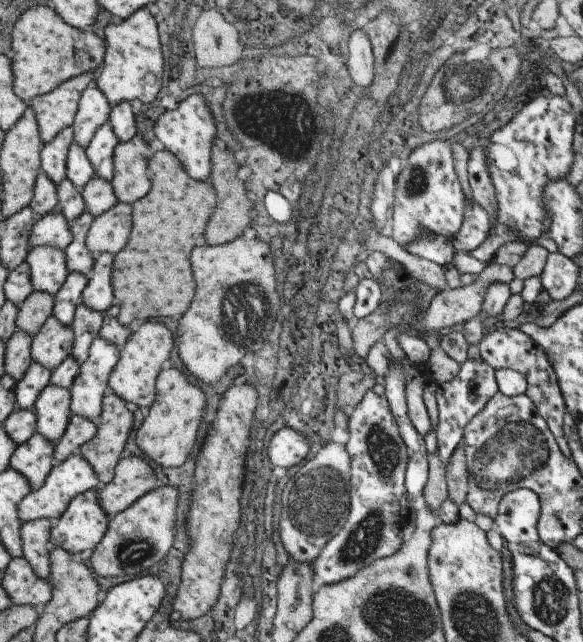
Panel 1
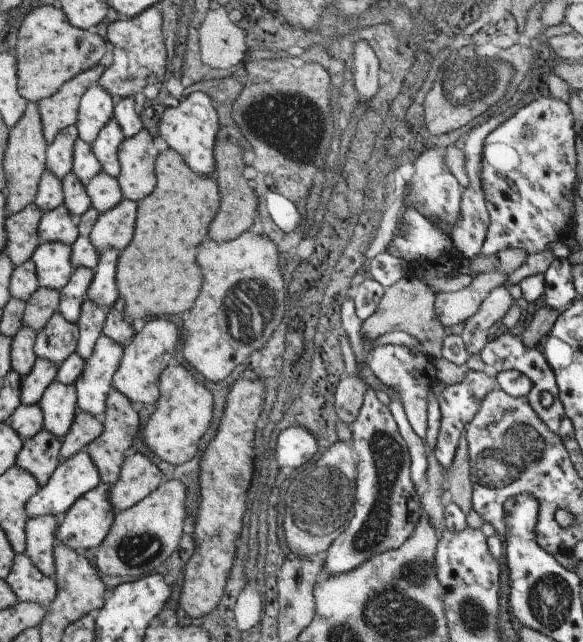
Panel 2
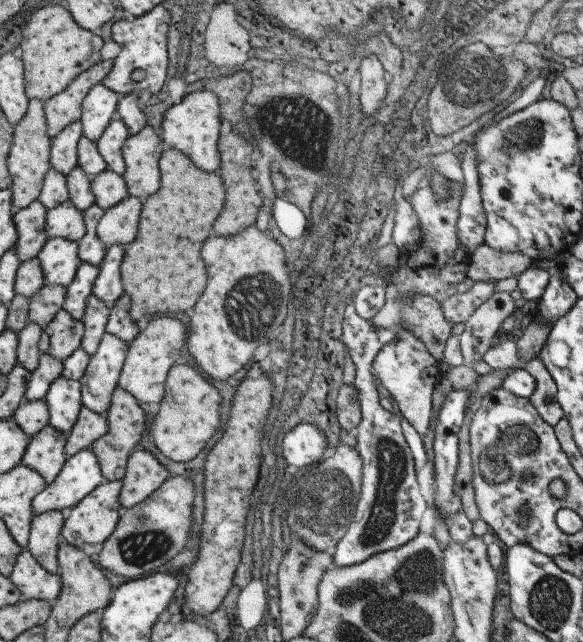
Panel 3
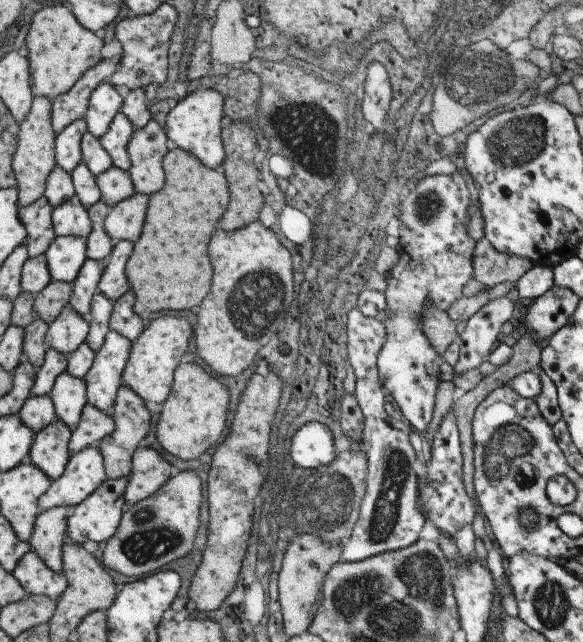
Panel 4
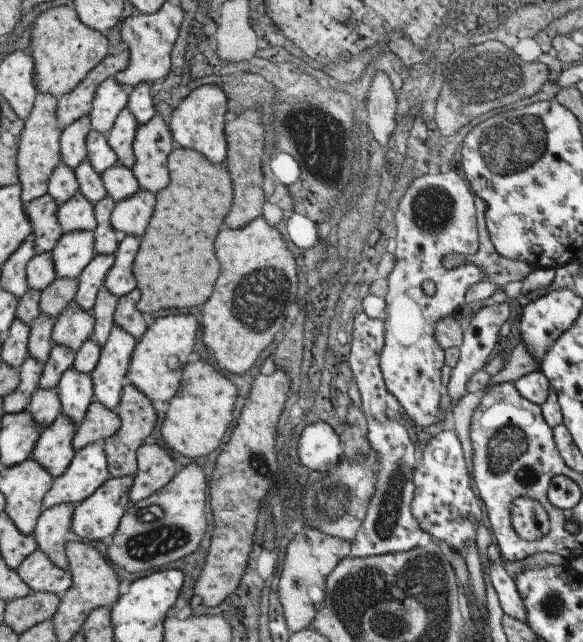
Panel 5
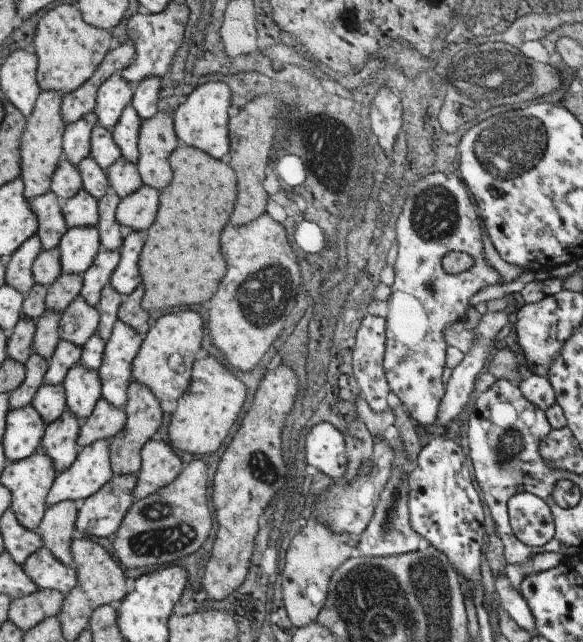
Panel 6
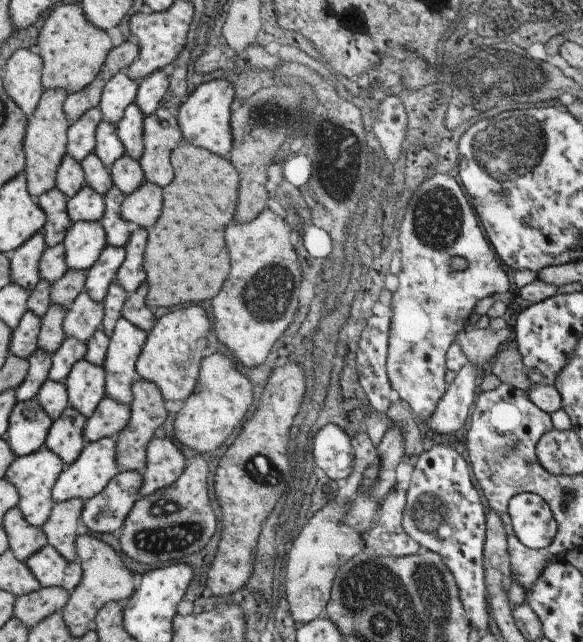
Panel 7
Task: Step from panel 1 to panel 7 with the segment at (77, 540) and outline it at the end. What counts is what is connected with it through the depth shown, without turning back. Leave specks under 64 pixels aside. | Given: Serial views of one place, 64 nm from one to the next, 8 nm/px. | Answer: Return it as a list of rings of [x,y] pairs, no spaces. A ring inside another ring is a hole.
[[[119,471],[101,492],[83,501],[81,530],[89,530],[91,534],[113,534],[123,524],[135,501],[141,498],[139,488],[140,473]]]

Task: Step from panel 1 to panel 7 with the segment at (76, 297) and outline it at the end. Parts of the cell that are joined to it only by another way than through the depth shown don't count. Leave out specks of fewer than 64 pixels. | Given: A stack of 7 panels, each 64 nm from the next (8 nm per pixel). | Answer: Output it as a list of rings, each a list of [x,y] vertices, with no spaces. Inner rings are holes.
[[[107,245],[99,258],[85,271],[84,290],[93,302],[102,302],[107,286],[114,282],[116,272],[125,258],[123,247]]]

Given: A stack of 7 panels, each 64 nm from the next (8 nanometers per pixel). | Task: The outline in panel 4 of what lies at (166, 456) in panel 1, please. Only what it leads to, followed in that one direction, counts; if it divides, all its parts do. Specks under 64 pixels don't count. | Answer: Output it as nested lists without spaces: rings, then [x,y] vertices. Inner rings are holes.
[[[193,362],[179,363],[173,371],[171,392],[162,402],[156,423],[155,436],[159,446],[182,461],[198,458],[221,436],[228,403],[227,386]]]

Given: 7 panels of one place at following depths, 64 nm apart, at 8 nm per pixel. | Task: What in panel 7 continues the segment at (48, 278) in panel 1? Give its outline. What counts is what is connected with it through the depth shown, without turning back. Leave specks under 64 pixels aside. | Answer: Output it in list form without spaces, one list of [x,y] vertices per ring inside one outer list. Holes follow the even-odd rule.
[[[74,222],[65,233],[63,240],[65,266],[71,270],[86,271],[99,258],[106,247],[105,230],[95,222]]]

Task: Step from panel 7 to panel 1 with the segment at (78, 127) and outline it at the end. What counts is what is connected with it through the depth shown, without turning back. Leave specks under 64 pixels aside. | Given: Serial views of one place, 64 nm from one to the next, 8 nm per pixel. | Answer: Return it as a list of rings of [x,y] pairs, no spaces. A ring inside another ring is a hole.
[[[70,126],[62,128],[39,151],[40,170],[55,184],[55,187],[65,177],[65,158],[69,145],[73,140],[73,130]]]

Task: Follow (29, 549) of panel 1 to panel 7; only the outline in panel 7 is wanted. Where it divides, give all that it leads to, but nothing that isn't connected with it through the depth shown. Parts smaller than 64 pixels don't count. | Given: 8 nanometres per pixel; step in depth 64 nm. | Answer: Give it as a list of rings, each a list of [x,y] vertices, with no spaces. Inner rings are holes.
[[[69,498],[54,503],[45,524],[40,526],[47,538],[47,545],[55,548],[59,556],[68,562],[74,562],[77,558],[75,537],[81,531],[79,522],[81,508],[83,508],[83,500],[79,498]]]

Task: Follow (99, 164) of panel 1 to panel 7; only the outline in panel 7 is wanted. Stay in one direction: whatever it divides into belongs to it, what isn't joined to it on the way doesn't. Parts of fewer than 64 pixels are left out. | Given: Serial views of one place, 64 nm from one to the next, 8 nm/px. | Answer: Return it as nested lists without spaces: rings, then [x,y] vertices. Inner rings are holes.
[[[133,102],[125,108],[119,122],[115,124],[117,138],[123,144],[124,154],[137,161],[143,154],[143,119],[143,112]]]

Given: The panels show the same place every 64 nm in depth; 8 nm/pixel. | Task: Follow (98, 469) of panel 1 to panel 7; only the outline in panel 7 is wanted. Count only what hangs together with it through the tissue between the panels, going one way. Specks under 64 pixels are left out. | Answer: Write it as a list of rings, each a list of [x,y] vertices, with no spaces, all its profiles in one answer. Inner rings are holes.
[[[137,377],[131,385],[132,399],[128,404],[131,414],[129,420],[118,434],[115,436],[115,464],[120,471],[135,471],[141,474],[145,470],[145,449],[149,440],[153,438],[153,433],[165,421],[167,412],[163,407],[164,399],[161,392],[153,382],[141,380]]]

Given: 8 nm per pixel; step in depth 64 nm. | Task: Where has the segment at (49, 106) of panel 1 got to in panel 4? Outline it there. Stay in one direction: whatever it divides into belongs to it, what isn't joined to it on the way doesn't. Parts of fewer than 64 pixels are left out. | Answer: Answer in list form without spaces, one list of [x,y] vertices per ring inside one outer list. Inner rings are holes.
[[[120,55],[101,59],[86,70],[65,94],[51,99],[51,128],[55,135],[74,120],[84,116],[89,95],[98,84],[109,80],[119,66],[118,60],[121,60]]]

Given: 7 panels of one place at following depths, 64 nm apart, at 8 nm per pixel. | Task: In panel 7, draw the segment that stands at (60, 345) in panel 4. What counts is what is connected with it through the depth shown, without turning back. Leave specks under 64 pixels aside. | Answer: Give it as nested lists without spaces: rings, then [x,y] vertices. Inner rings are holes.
[[[81,291],[65,310],[62,330],[65,337],[73,337],[79,342],[86,340],[95,332],[103,320],[103,304],[93,302],[87,292]]]

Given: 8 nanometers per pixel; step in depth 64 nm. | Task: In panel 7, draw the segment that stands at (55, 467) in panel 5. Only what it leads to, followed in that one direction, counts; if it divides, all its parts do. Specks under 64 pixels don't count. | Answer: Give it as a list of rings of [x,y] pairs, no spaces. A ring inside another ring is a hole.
[[[67,406],[63,412],[51,423],[44,447],[57,454],[63,460],[63,466],[69,466],[77,460],[84,447],[83,427],[86,418],[81,416],[75,408]]]

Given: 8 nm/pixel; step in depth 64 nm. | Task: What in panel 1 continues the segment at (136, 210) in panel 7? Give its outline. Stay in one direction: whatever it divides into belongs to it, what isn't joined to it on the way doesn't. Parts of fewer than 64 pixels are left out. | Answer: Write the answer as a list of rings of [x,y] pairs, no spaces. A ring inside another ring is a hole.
[[[119,202],[94,217],[85,235],[85,248],[93,258],[111,252],[117,254],[129,236],[129,204]]]

